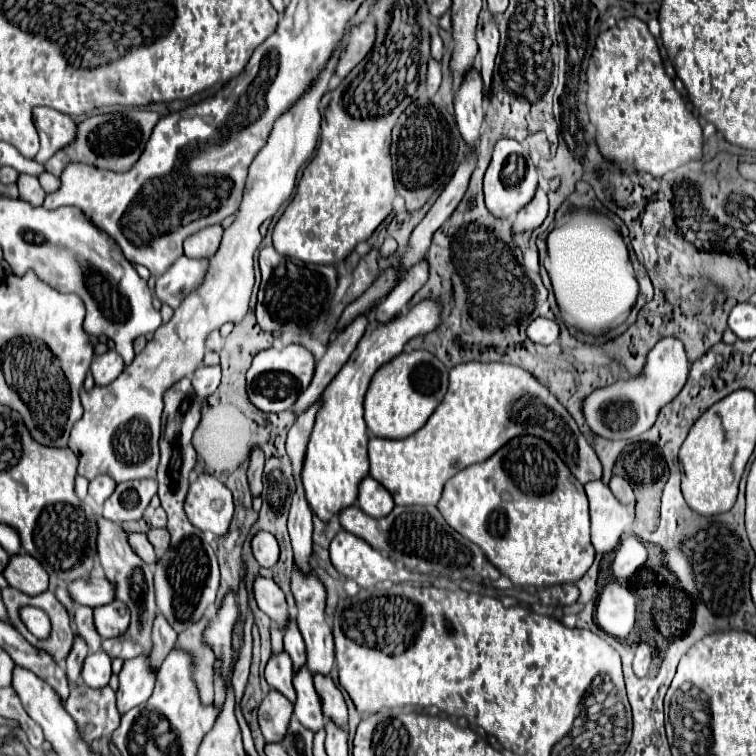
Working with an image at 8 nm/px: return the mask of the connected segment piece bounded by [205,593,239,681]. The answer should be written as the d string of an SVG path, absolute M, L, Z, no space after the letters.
M227 593L223 607L219 609L219 613L215 615L215 619L209 623L209 627L205 629L205 643L215 651L215 655L223 657L223 669L221 675L223 679L231 679L231 671L233 671L233 649L231 649L231 637L233 637L233 629L237 623L239 611L237 611L237 597L235 593Z

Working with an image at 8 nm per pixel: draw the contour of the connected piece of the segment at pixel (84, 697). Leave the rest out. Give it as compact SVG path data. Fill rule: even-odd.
M79 683L71 689L65 709L77 721L83 739L89 743L99 737L111 737L119 727L121 717L115 711L115 691L111 687L91 689L85 683Z

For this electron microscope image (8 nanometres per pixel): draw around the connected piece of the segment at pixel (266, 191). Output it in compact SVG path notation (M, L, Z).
M341 47L335 49L327 71L319 75L311 91L303 95L283 117L273 125L267 145L259 151L249 167L243 201L235 221L223 231L221 245L211 257L207 279L195 295L175 309L169 323L161 325L147 347L135 355L133 363L107 387L95 385L91 391L81 389L83 417L75 423L69 437L69 449L79 459L77 473L89 481L97 475L111 475L117 483L155 477L159 463L159 433L163 413L163 391L181 377L193 375L205 355L205 339L211 331L219 329L227 321L239 323L249 311L249 297L253 289L253 255L261 243L259 225L273 217L277 209L291 197L299 167L311 157L319 137L319 101L327 91L327 83L335 71L335 63Z

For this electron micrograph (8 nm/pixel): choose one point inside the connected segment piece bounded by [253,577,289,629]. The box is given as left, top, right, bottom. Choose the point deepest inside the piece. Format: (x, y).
(270, 599)

